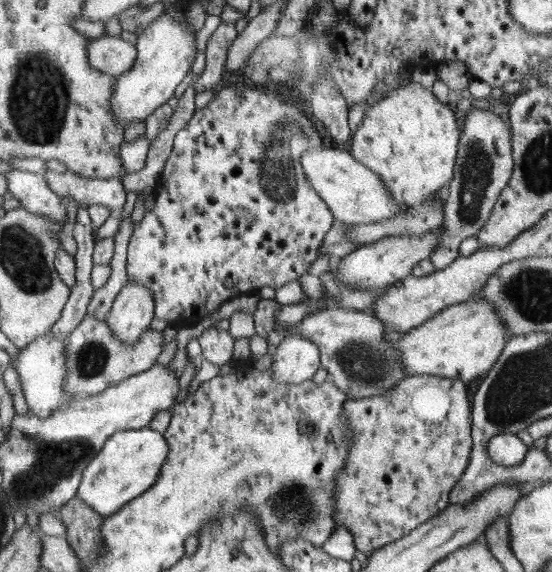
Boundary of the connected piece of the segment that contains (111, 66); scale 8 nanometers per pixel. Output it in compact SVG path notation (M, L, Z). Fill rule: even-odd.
M104 35L88 39L89 61L94 69L111 76L122 76L137 63L138 51L132 43Z

